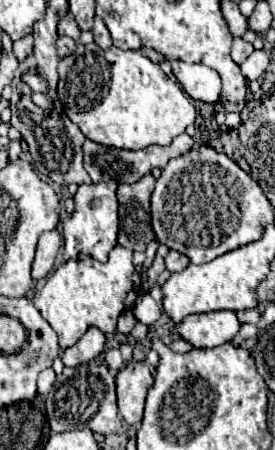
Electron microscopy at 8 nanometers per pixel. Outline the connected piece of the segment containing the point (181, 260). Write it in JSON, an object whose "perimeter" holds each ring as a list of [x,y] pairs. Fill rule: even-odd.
{"perimeter":[[[170,251],[168,257],[166,257],[166,269],[172,271],[172,273],[174,273],[174,271],[184,271],[188,265],[190,265],[190,261],[188,261],[188,257],[186,257],[184,253]]]}

